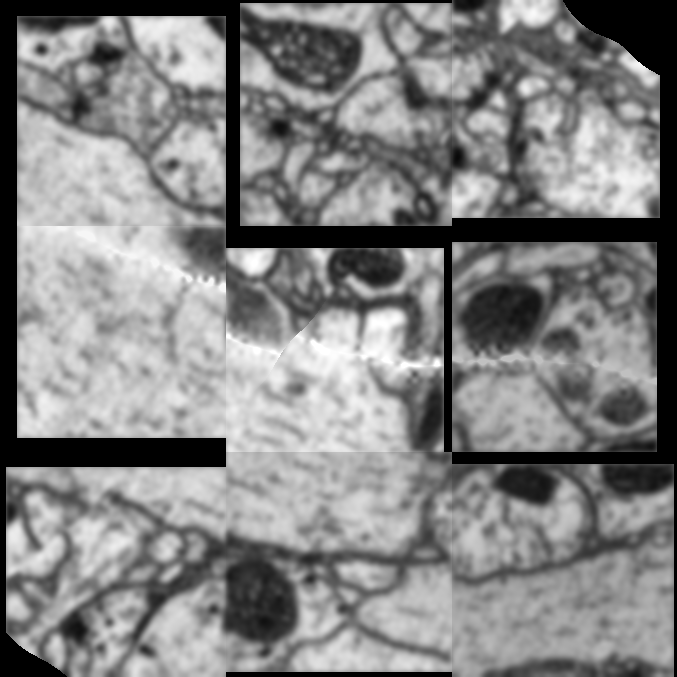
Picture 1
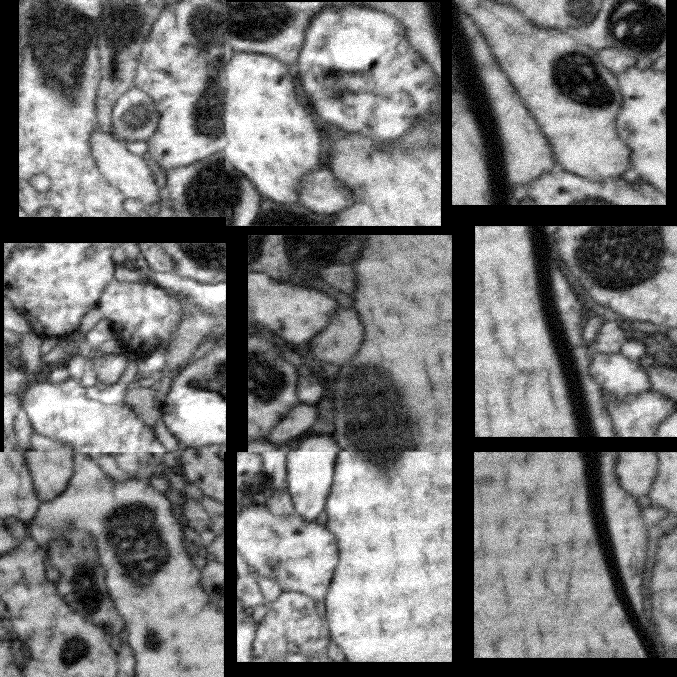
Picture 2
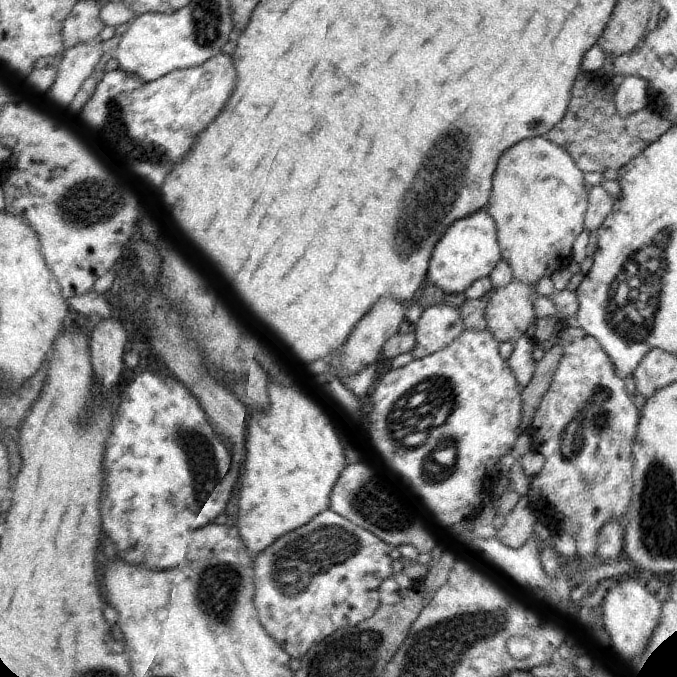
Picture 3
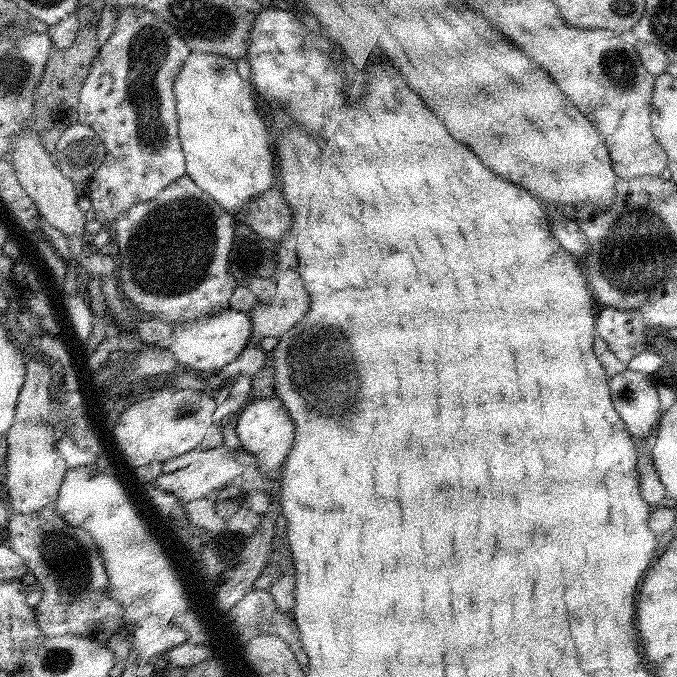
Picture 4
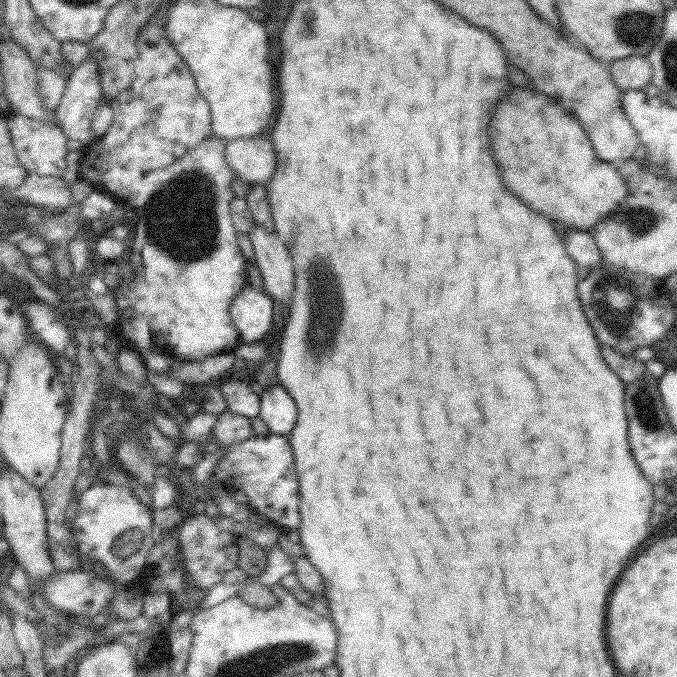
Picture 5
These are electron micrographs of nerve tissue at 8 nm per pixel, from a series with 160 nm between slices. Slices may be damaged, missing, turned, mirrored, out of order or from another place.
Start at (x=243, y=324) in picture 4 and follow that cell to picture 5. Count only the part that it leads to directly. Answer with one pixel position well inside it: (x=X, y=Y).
(x=254, y=314)

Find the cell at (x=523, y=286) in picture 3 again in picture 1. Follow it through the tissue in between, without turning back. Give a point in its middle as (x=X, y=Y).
(x=313, y=191)

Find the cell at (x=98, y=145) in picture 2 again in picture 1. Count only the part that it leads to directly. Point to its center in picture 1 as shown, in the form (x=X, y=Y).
(x=571, y=255)

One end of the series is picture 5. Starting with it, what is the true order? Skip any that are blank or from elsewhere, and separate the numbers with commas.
5, 4, 2, 1, 3

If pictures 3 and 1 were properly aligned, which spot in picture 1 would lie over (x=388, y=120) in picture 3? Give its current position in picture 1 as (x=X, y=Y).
(x=149, y=294)

